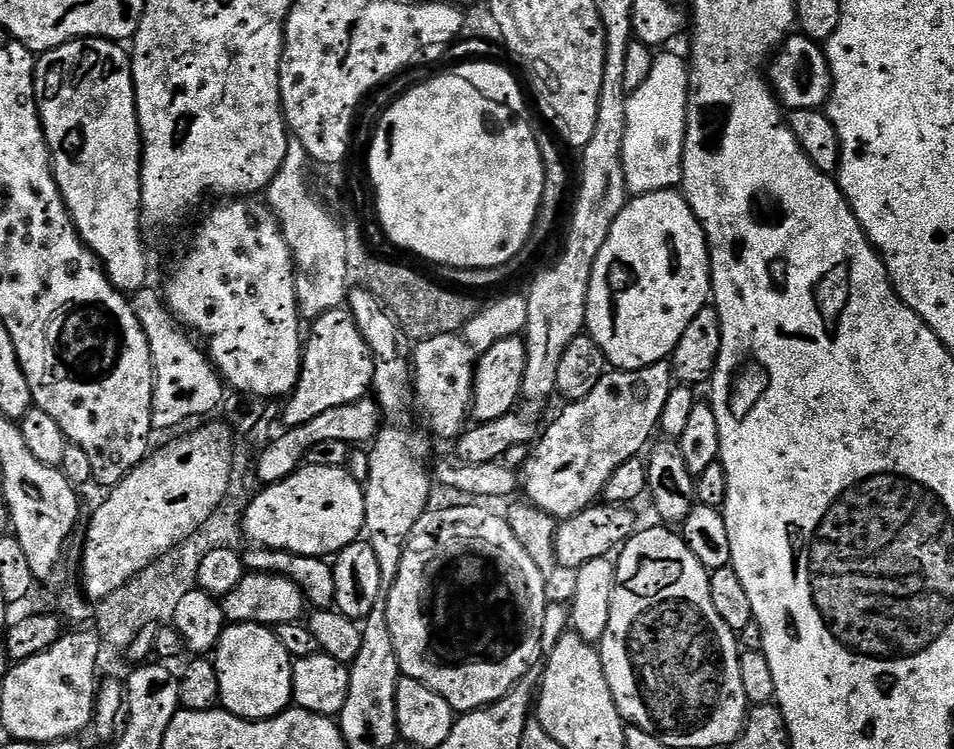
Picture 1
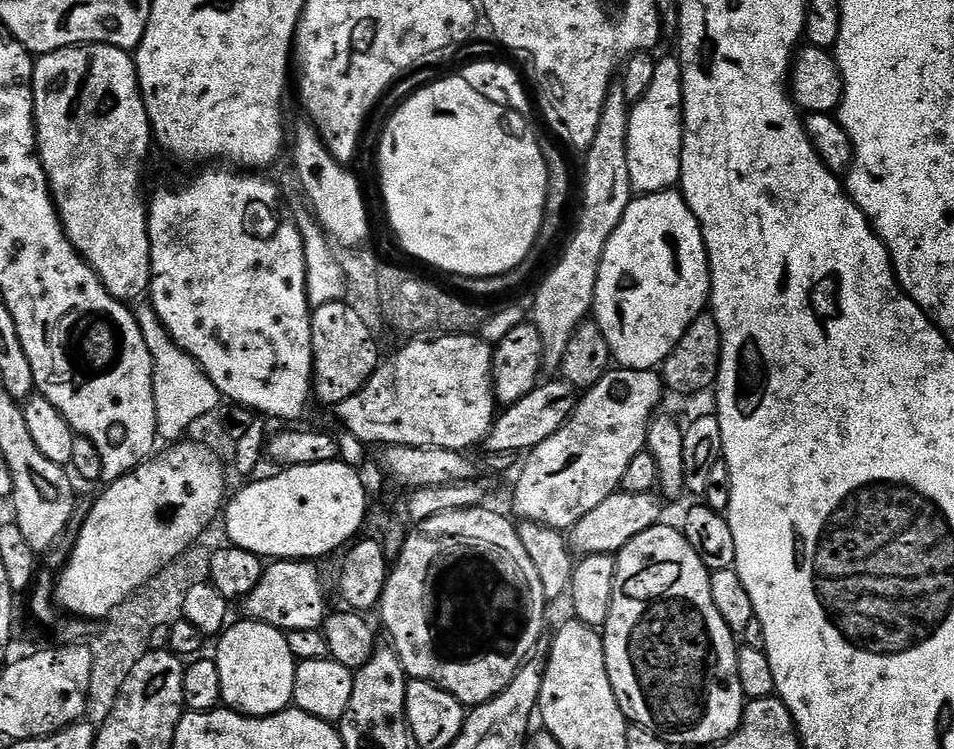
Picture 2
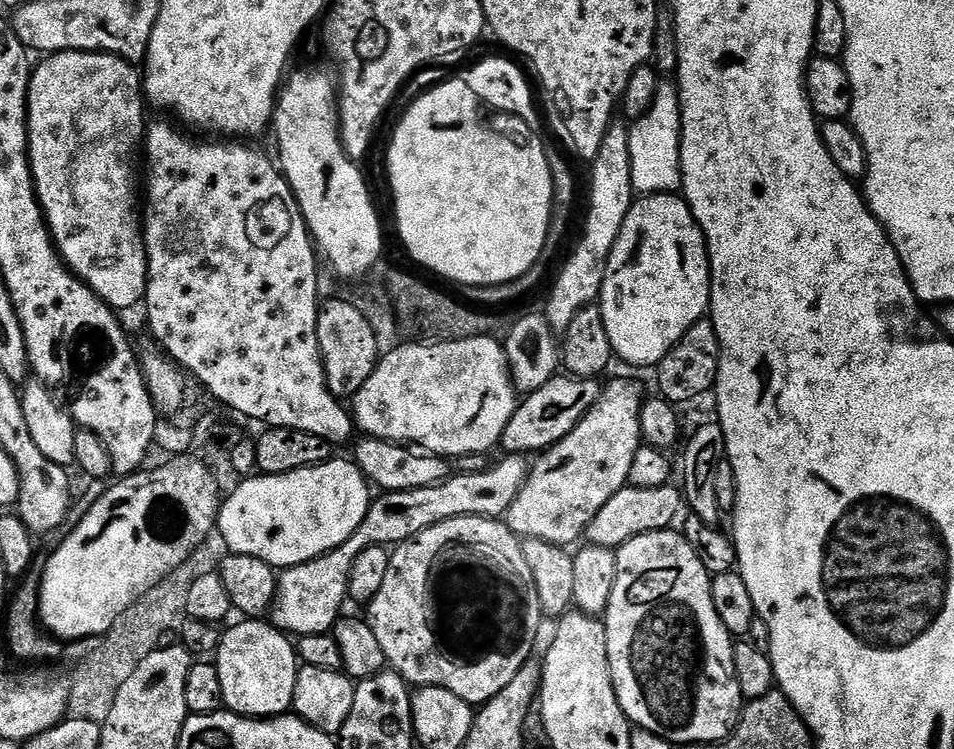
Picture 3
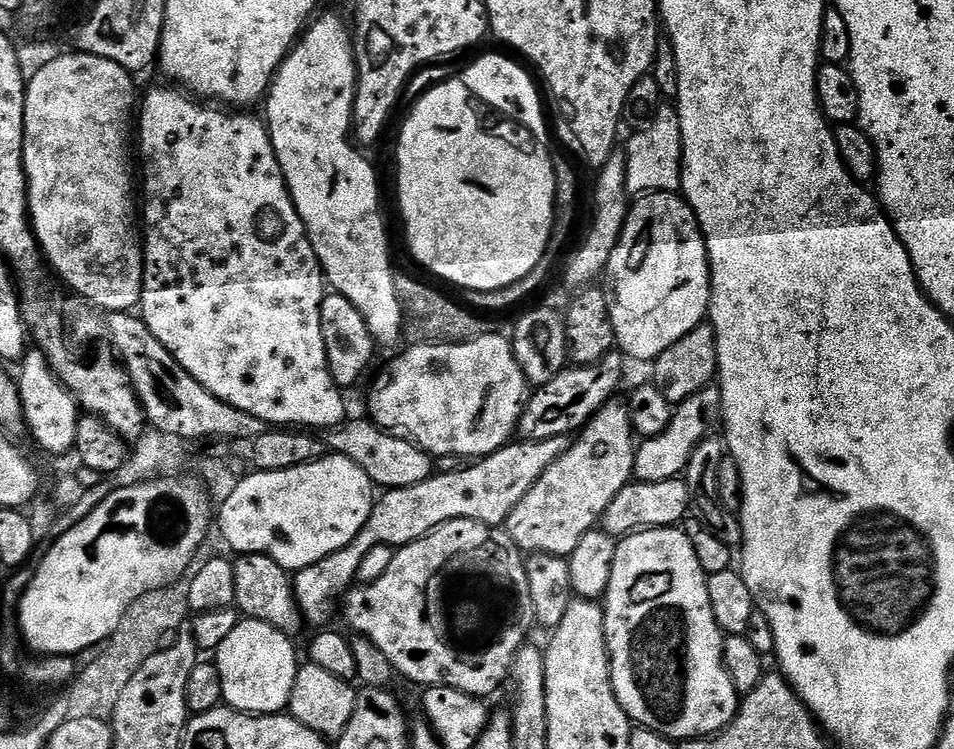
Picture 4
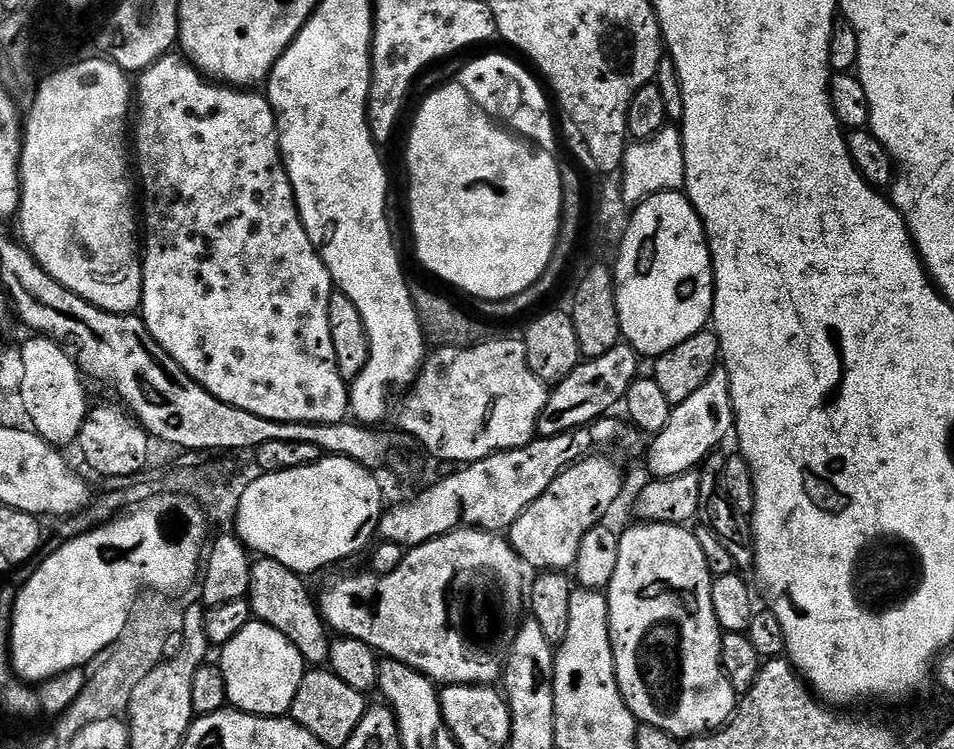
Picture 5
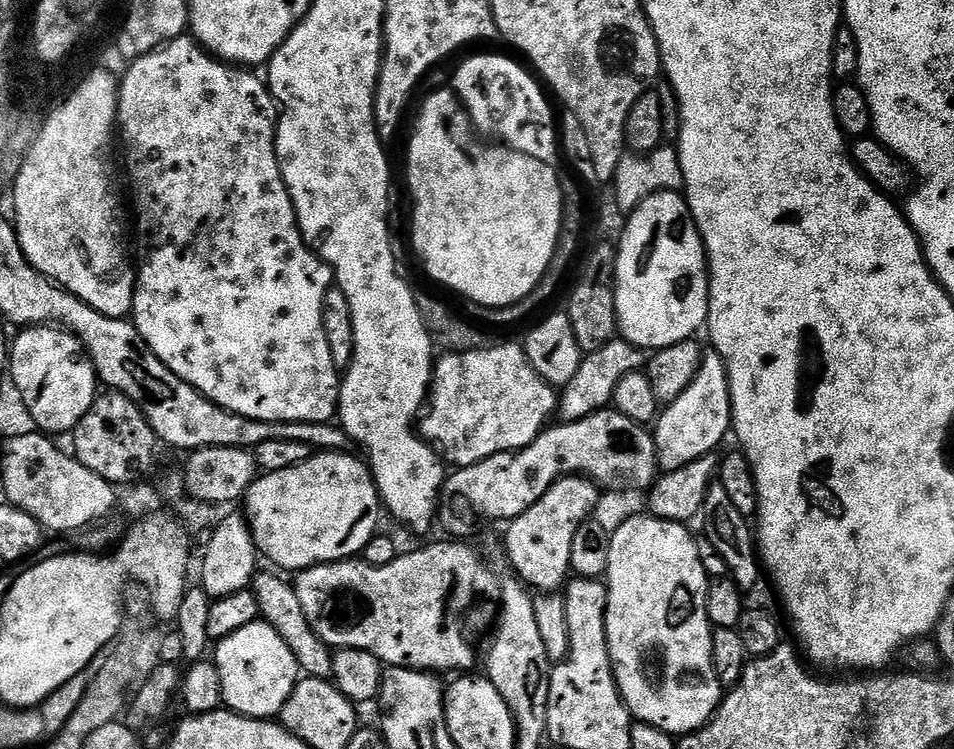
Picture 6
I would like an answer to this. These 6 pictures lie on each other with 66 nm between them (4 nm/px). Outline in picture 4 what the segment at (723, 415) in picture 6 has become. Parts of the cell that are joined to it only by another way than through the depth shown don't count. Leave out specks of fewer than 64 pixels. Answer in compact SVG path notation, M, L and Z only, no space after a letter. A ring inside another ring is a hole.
M719 387L703 388L690 399L675 405L670 426L657 436L650 436L639 441L636 449L633 477L639 482L666 482L675 480L687 469L692 451L709 435L708 423L721 415Z

